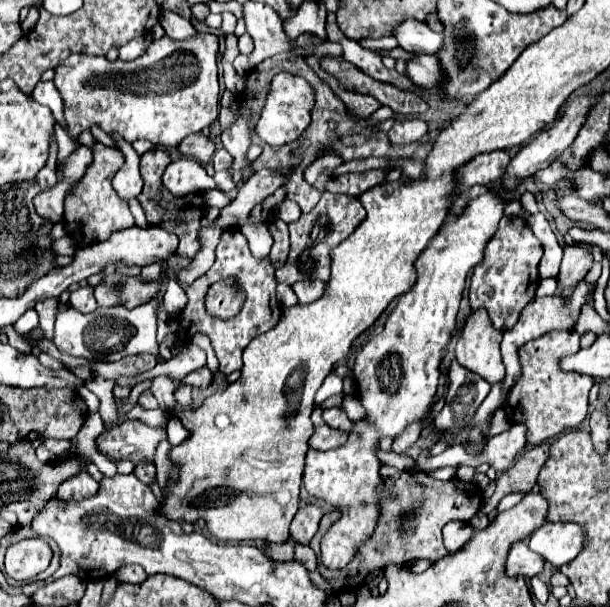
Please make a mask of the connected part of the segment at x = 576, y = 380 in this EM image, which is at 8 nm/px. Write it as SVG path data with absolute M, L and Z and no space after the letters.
M551 331L537 339L537 349L519 349L521 377L507 395L505 413L513 425L525 425L529 447L545 443L549 437L563 433L567 427L581 425L587 417L593 377L563 373L563 369L559 369L559 357L567 357L579 349L579 335L575 331Z

